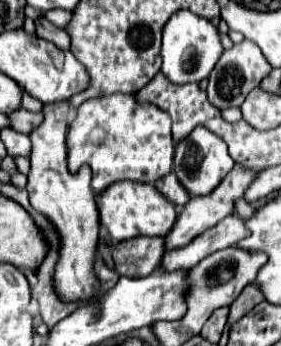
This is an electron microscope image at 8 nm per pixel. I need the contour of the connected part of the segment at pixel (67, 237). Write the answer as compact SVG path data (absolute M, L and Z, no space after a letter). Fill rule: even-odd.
M48 104L44 106L44 122L30 134L32 154L30 154L30 176L28 176L28 194L30 204L36 212L44 214L60 236L58 262L52 276L54 292L62 302L80 302L92 300L100 294L100 280L94 272L98 234L100 234L100 216L96 206L96 194L90 188L92 172L90 166L82 166L78 174L68 174L66 166L66 130L68 130L68 112L70 104Z

